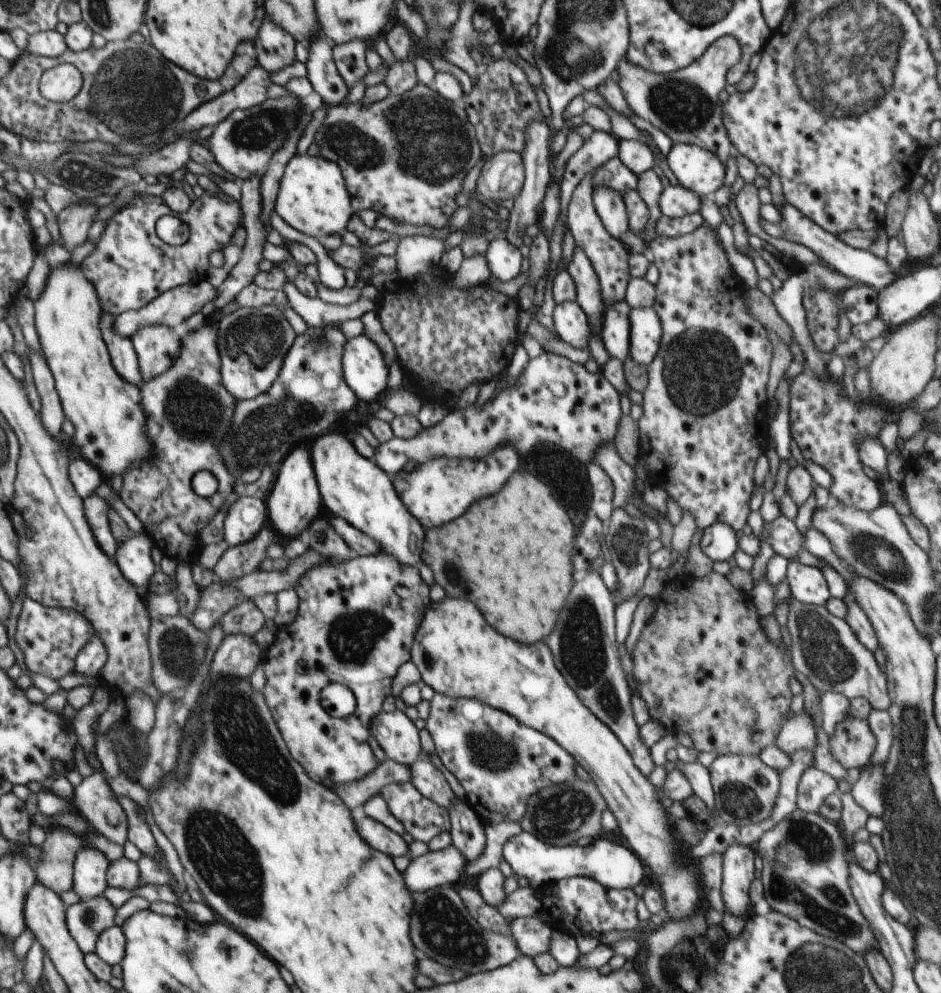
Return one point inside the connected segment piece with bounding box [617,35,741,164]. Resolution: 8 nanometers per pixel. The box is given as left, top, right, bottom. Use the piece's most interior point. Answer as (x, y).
(684, 104)

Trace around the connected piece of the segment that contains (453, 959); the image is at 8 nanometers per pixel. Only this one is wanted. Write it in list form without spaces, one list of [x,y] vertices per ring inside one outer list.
[[[454,886],[414,892],[414,912],[410,916],[410,936],[414,946],[428,958],[456,966],[468,974],[488,972],[524,956],[513,934],[485,929],[467,909]]]

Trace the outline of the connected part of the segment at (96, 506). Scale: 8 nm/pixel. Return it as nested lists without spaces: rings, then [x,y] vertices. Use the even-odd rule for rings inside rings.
[[[90,495],[84,499],[87,507],[87,518],[90,520],[91,529],[99,541],[99,545],[108,555],[114,555],[119,550],[119,542],[111,530],[110,510],[112,507],[106,499],[99,495]]]

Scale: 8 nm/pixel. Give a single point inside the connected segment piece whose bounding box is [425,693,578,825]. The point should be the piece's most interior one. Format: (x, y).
(500, 762)

